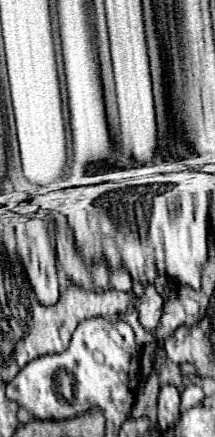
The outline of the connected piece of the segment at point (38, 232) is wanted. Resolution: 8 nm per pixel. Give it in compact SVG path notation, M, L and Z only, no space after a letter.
M29 219L17 227L19 257L25 265L29 283L41 305L55 305L59 299L55 251L49 243L47 227L41 219Z

